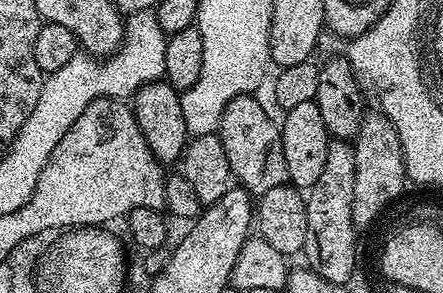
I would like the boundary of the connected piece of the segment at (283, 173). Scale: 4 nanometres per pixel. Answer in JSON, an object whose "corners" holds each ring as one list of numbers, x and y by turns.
{"corners":[[255,95,235,96,226,106,220,119,218,135,226,146,226,158,230,158,230,170,235,183,253,197,259,198,274,186,289,183,286,154,282,150,280,124,268,117,268,112,256,101]]}

